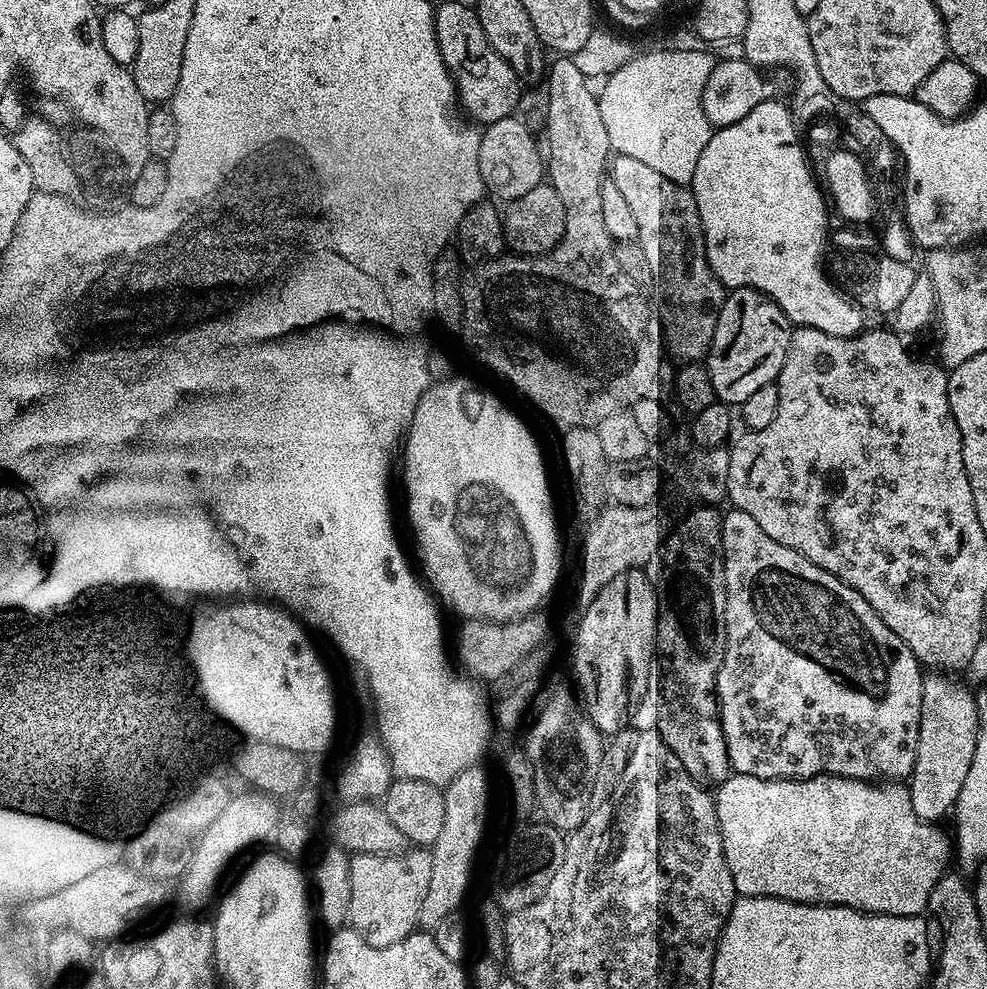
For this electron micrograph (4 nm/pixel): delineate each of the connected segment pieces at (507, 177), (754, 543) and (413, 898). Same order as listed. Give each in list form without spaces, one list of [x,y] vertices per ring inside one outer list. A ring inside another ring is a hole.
[[[513,114],[506,118],[498,118],[498,122],[487,125],[480,133],[480,149],[478,162],[482,170],[484,187],[489,193],[501,196],[504,202],[522,198],[534,190],[534,186],[545,183],[546,160],[542,155],[542,144],[536,141],[534,133],[528,129],[524,120]]]
[[[729,511],[729,516],[723,517],[724,526],[724,573],[726,574],[728,586],[728,653],[724,655],[724,665],[720,667],[719,682],[719,698],[721,705],[721,715],[725,726],[725,736],[728,739],[730,751],[734,759],[735,767],[740,776],[753,776],[754,778],[762,778],[763,780],[810,780],[823,776],[845,776],[850,780],[866,780],[869,782],[904,782],[912,775],[912,767],[916,761],[918,754],[918,736],[920,734],[920,719],[922,718],[922,694],[924,690],[925,673],[922,671],[922,665],[917,660],[916,655],[910,650],[910,646],[906,646],[906,642],[902,642],[902,638],[898,638],[898,634],[894,634],[894,630],[890,630],[890,626],[886,626],[886,622],[882,622],[882,618],[874,610],[874,606],[870,606],[870,602],[866,602],[866,598],[862,598],[862,594],[858,594],[850,586],[846,586],[846,582],[842,582],[834,574],[830,574],[826,570],[822,570],[822,566],[814,566],[814,562],[810,562],[810,558],[806,558],[802,554],[798,554],[798,550],[790,550],[790,546],[782,546],[782,542],[774,542],[774,538],[770,538],[770,534],[766,534],[766,530],[762,530],[762,526],[758,526],[758,522],[754,522],[754,518],[750,518],[750,514],[745,512]]]
[[[424,850],[408,851],[383,856],[358,854],[349,859],[346,924],[375,948],[404,940],[417,927],[416,914],[430,878],[432,858]]]

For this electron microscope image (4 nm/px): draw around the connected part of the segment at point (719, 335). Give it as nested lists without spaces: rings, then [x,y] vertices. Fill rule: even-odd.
[[[733,288],[724,297],[716,329],[706,357],[706,367],[714,382],[717,401],[743,406],[754,394],[775,385],[786,356],[794,325],[766,294],[753,288]]]

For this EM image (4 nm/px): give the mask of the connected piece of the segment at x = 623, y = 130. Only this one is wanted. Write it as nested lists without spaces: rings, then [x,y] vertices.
[[[659,49],[654,52],[636,54],[617,72],[607,77],[608,104],[606,100],[606,119],[608,133],[613,149],[630,158],[638,158],[638,162],[646,162],[658,174],[666,174],[670,182],[691,185],[694,169],[698,167],[698,158],[702,150],[706,150],[706,142],[710,142],[714,131],[703,109],[702,96],[706,90],[706,82],[718,63],[711,51],[679,51]]]

